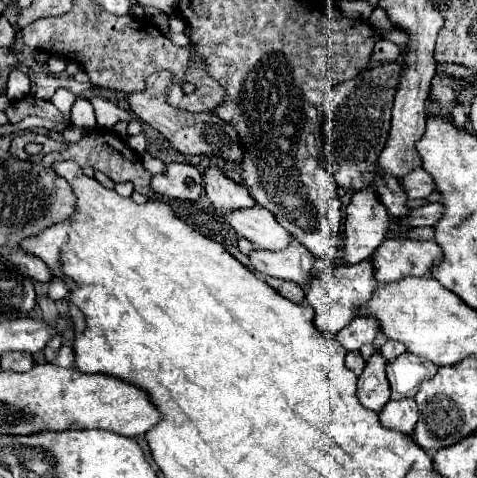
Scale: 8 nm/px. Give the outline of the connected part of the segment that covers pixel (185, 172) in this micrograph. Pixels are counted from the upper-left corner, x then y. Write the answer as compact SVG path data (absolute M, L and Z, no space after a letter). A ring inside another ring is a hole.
M168 163L164 173L152 177L150 189L170 199L196 201L202 193L202 175L190 163Z

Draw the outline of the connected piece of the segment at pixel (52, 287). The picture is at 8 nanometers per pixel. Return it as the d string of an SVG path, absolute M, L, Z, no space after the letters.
M53 277L49 283L48 297L54 302L68 297L68 288L62 279Z

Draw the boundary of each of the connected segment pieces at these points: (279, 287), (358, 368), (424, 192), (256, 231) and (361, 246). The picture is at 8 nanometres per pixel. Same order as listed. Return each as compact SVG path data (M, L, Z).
M264 277L264 281L274 287L282 297L294 301L294 303L302 303L304 301L304 289L300 285L294 285L292 281L282 281L282 279L274 279L274 277Z
M354 351L354 353L348 353L346 355L346 367L350 369L350 371L354 371L356 375L360 375L362 371L364 371L364 359L362 359L362 355L358 353L358 351Z
M422 167L412 169L400 181L402 181L402 189L406 189L406 195L410 199L426 199L434 191L434 181Z
M258 205L250 209L234 209L234 213L224 215L224 219L240 237L246 237L260 249L276 251L292 241L292 235L274 219L274 215Z
M358 191L346 207L342 259L348 265L366 261L372 251L384 241L390 225L390 215L380 205L374 191Z

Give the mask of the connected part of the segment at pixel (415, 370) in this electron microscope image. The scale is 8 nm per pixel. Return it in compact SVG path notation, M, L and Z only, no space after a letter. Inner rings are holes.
M400 355L390 361L390 369L394 375L388 379L392 385L392 399L406 399L414 397L418 393L418 385L434 377L440 367L416 355Z

